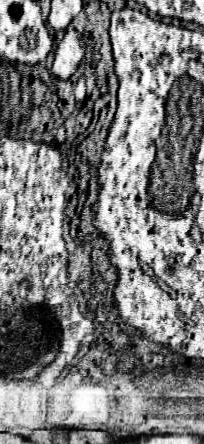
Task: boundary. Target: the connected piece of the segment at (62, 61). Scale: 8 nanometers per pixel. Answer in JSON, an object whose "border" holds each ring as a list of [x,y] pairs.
{"border":[[[69,26],[65,30],[63,40],[55,48],[55,60],[51,66],[51,74],[61,80],[67,80],[77,70],[79,62],[83,60],[83,54],[85,54],[85,48],[81,44],[81,38],[79,38],[77,30],[73,26]]]}

